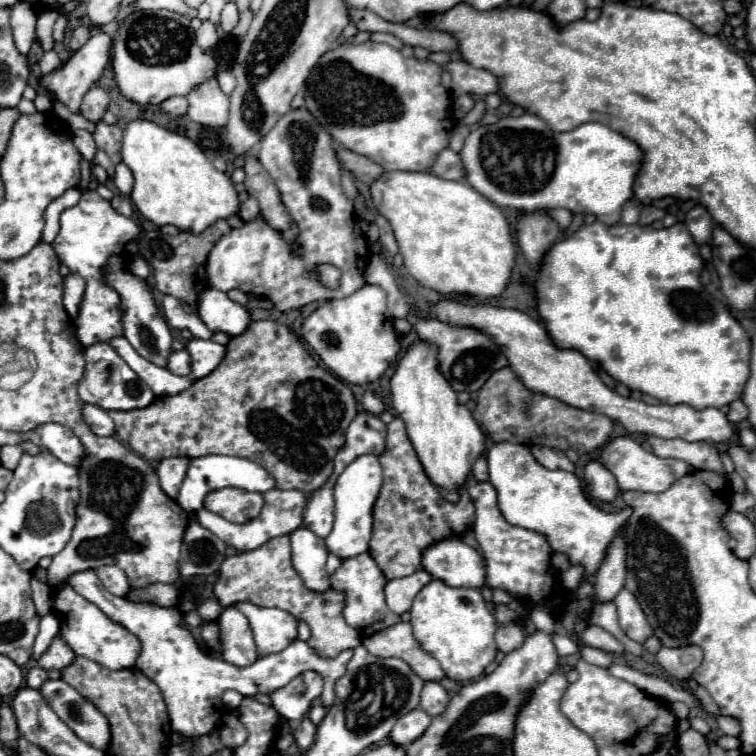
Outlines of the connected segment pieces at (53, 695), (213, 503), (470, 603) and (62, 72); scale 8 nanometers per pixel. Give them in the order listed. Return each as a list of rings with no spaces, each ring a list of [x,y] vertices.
[[[62,679],[44,681],[40,693],[54,709],[54,713],[86,743],[104,751],[110,743],[110,725],[102,713],[90,701],[86,701],[74,687]]]
[[[226,487],[210,491],[206,495],[204,507],[232,523],[246,523],[260,515],[264,499],[260,493],[250,493],[236,487]]]
[[[434,579],[416,595],[414,605],[410,609],[410,615],[412,615],[410,623],[414,627],[416,641],[420,643],[420,647],[426,653],[436,657],[436,661],[442,665],[448,679],[458,681],[458,683],[470,683],[470,681],[482,677],[484,669],[496,659],[498,649],[496,649],[496,641],[492,639],[492,635],[496,633],[496,619],[486,609],[486,603],[484,603],[480,589],[454,589],[454,587],[444,585],[438,579]]]
[[[96,33],[94,37],[88,39],[88,43],[78,49],[74,53],[72,59],[68,59],[58,71],[46,75],[40,79],[40,85],[42,89],[46,91],[52,91],[56,95],[56,99],[60,103],[64,103],[72,113],[80,113],[80,103],[82,103],[82,97],[84,93],[100,79],[100,75],[104,73],[104,67],[110,63],[110,49],[112,49],[112,37],[108,37],[106,33]]]

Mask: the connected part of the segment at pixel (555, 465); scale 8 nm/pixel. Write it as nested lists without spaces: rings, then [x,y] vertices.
[[[530,447],[534,459],[544,465],[546,469],[564,469],[564,471],[574,471],[574,465],[570,463],[570,459],[566,457],[564,451],[560,449],[550,449],[550,447]]]

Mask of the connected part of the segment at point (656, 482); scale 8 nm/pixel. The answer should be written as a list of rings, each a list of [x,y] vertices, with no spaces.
[[[616,437],[612,439],[600,453],[598,461],[610,469],[610,473],[618,481],[620,491],[648,491],[658,493],[666,491],[678,477],[684,477],[688,471],[692,471],[690,465],[686,465],[680,459],[660,459],[652,451],[646,451],[640,443],[636,443],[630,437]]]

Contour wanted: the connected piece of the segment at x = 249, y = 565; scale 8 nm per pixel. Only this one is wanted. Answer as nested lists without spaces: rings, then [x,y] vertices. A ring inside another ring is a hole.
[[[280,535],[264,543],[254,551],[236,553],[226,557],[220,567],[220,579],[214,585],[214,597],[224,605],[230,607],[234,603],[246,601],[258,607],[278,607],[292,613],[298,621],[306,621],[310,625],[310,639],[308,645],[326,659],[334,659],[344,649],[354,649],[360,645],[360,637],[350,625],[346,625],[342,617],[342,593],[330,589],[326,593],[310,593],[302,585],[298,573],[294,573],[292,559],[290,559],[290,537]]]

